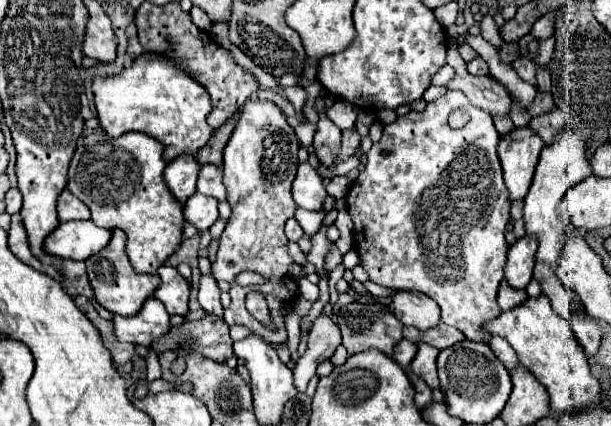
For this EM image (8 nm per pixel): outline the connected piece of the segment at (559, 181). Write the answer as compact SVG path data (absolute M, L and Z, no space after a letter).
M565 129L561 133L561 137L557 137L557 143L553 143L551 147L545 147L541 151L531 189L525 197L525 207L523 207L525 209L525 213L523 213L525 233L535 235L539 241L535 259L541 263L547 263L553 271L559 265L559 255L567 241L567 233L565 233L567 225L557 215L557 207L559 207L561 199L565 197L565 193L569 191L569 187L581 183L591 173L591 165L585 161L585 145L587 145L587 141L581 135L577 135L573 129Z

